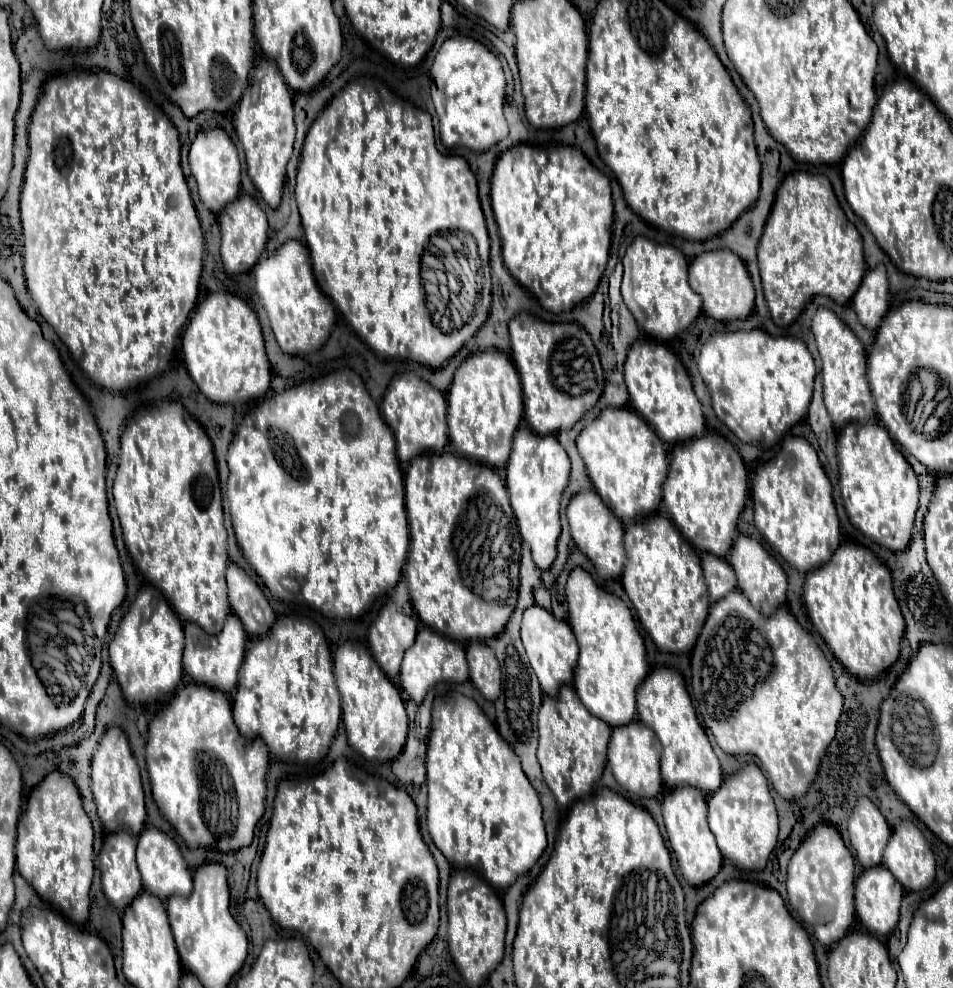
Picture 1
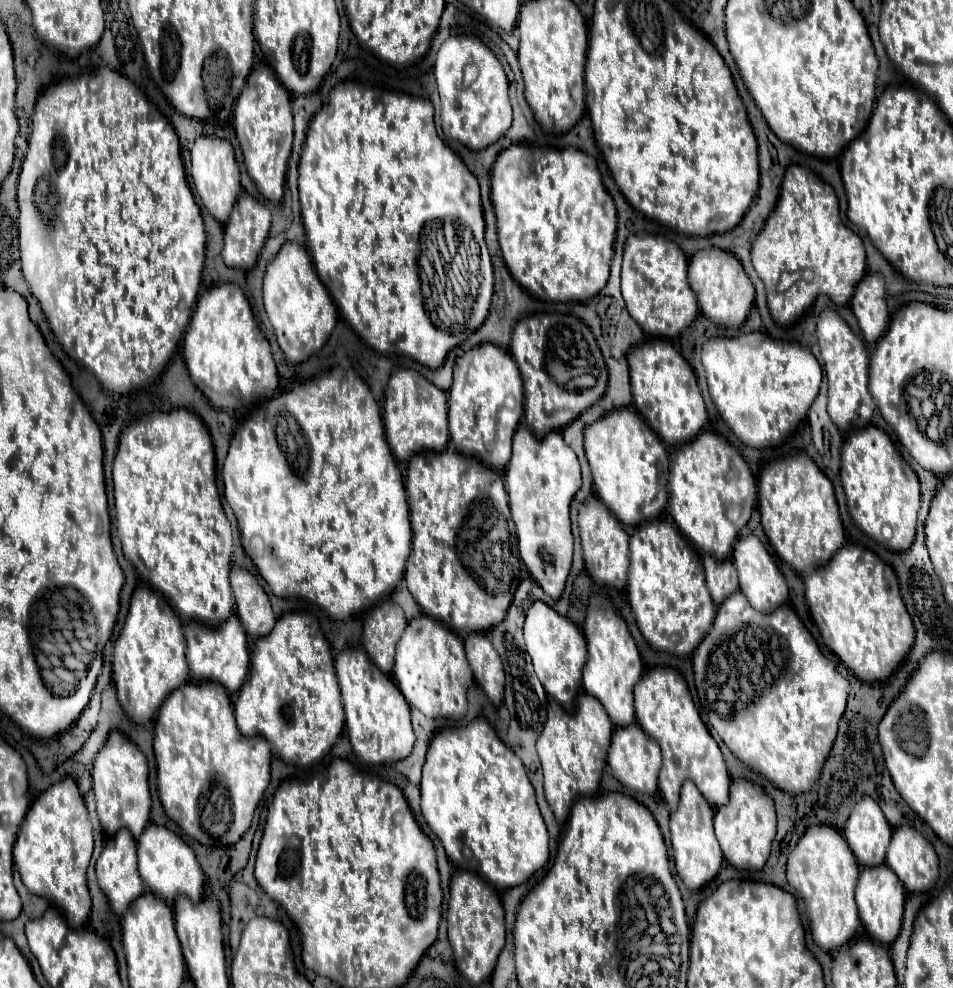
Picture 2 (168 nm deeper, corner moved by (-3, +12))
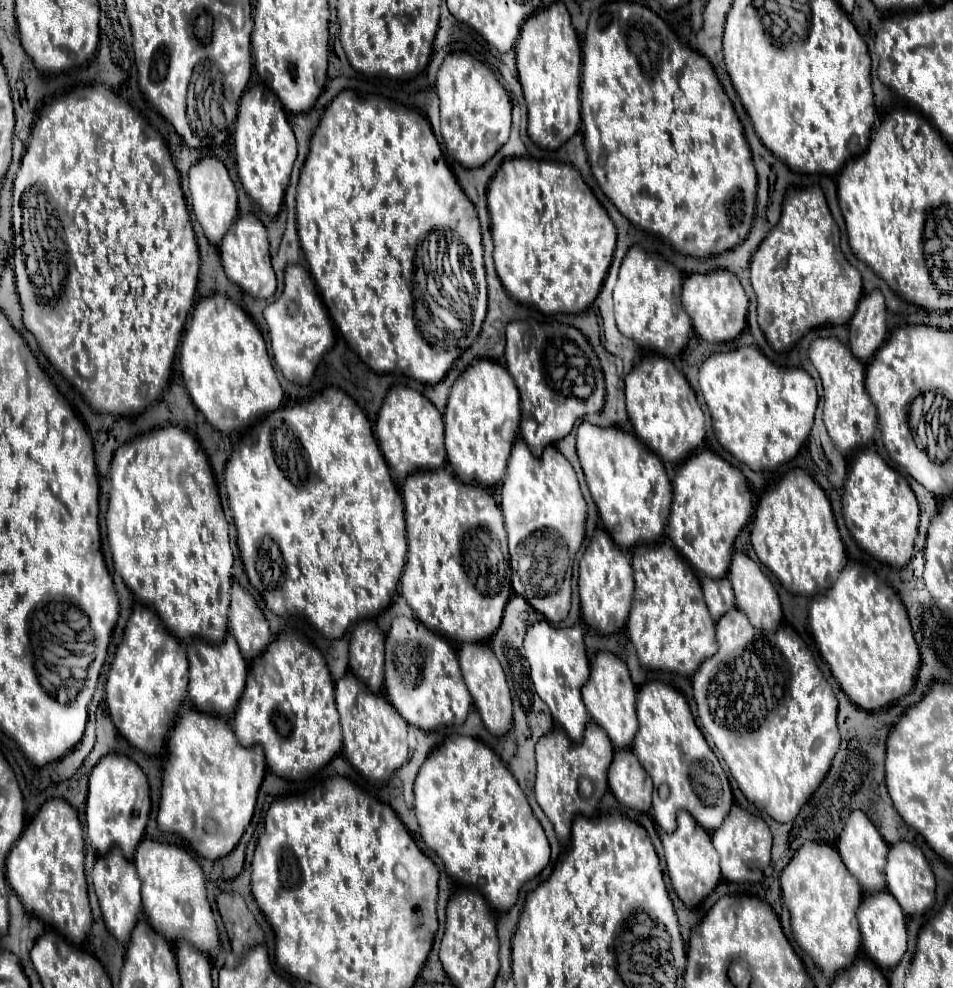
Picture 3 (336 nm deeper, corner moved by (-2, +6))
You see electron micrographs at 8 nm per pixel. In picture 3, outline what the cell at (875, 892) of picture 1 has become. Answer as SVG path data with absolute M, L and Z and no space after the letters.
M881 890L877 894L867 894L861 898L857 908L857 920L861 928L861 944L865 954L877 962L881 968L893 968L907 950L907 932L905 932L905 914L899 902L889 894L889 890Z

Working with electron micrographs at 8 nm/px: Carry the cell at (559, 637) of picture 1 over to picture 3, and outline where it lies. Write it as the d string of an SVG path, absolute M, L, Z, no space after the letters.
M537 622L527 628L525 634L525 656L531 666L531 680L539 698L549 706L553 720L573 738L581 740L585 724L591 720L581 700L581 686L589 678L589 660L583 644L583 626L555 628L549 622Z

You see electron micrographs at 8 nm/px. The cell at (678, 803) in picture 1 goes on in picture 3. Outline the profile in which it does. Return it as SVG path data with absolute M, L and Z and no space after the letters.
M681 810L677 814L677 830L671 834L661 834L661 842L665 848L665 860L667 860L667 872L671 878L671 884L677 892L677 896L683 900L685 906L697 906L705 896L713 892L721 878L721 866L719 866L719 854L713 850L711 836L707 830L703 830L697 820Z

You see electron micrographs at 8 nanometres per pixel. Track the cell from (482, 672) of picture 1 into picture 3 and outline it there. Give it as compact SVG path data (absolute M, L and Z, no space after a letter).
M463 644L459 650L459 664L461 664L465 684L473 696L473 702L475 702L487 730L493 736L505 734L513 722L513 708L511 708L511 694L509 694L507 678L505 678L505 672L503 672L497 656L485 644Z

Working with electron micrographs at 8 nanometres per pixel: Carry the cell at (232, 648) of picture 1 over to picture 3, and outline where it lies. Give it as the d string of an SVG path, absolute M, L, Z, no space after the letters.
M227 636L221 644L193 642L187 646L189 656L189 700L197 710L215 712L227 716L235 710L247 678L247 662L233 636Z

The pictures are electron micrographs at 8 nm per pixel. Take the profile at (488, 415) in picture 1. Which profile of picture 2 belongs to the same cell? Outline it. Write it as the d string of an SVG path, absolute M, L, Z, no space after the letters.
M480 344L458 358L454 382L448 390L450 440L464 456L482 460L488 468L500 470L510 460L512 436L522 416L522 378L512 356L494 344Z

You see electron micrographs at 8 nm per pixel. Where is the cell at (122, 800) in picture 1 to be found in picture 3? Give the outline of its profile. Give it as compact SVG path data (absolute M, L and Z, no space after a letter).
M103 756L89 776L87 796L87 836L99 850L99 854L105 854L113 846L119 846L127 858L133 858L133 850L143 838L149 810L149 784L143 770L127 756Z

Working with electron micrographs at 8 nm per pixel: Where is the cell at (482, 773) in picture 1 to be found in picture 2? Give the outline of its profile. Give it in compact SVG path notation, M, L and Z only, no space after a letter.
M482 716L464 728L440 730L434 736L426 754L420 792L422 816L440 838L448 860L478 872L498 892L524 884L548 862L548 830L526 770Z

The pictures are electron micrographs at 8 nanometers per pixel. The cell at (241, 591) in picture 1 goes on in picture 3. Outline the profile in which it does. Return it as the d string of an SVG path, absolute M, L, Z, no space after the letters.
M233 584L231 590L231 608L229 608L229 630L241 652L247 660L257 658L265 652L265 646L271 642L269 622L265 620L261 608L257 606L251 592L247 592L241 584Z

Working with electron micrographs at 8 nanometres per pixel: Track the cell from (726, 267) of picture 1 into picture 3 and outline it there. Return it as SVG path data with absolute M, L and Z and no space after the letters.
M715 270L707 274L691 274L683 282L681 302L693 320L695 332L707 342L729 342L741 334L747 322L747 294L735 274L729 270Z

